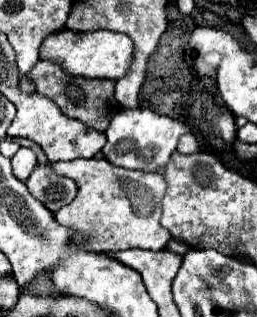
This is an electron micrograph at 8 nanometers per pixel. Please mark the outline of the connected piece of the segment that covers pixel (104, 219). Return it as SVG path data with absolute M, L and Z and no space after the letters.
M77 158L71 162L49 164L53 172L75 180L79 192L69 206L55 212L59 224L75 228L85 236L85 248L93 252L115 252L129 248L163 250L171 234L161 226L161 200L167 182L157 172L125 170L109 164L105 158Z

